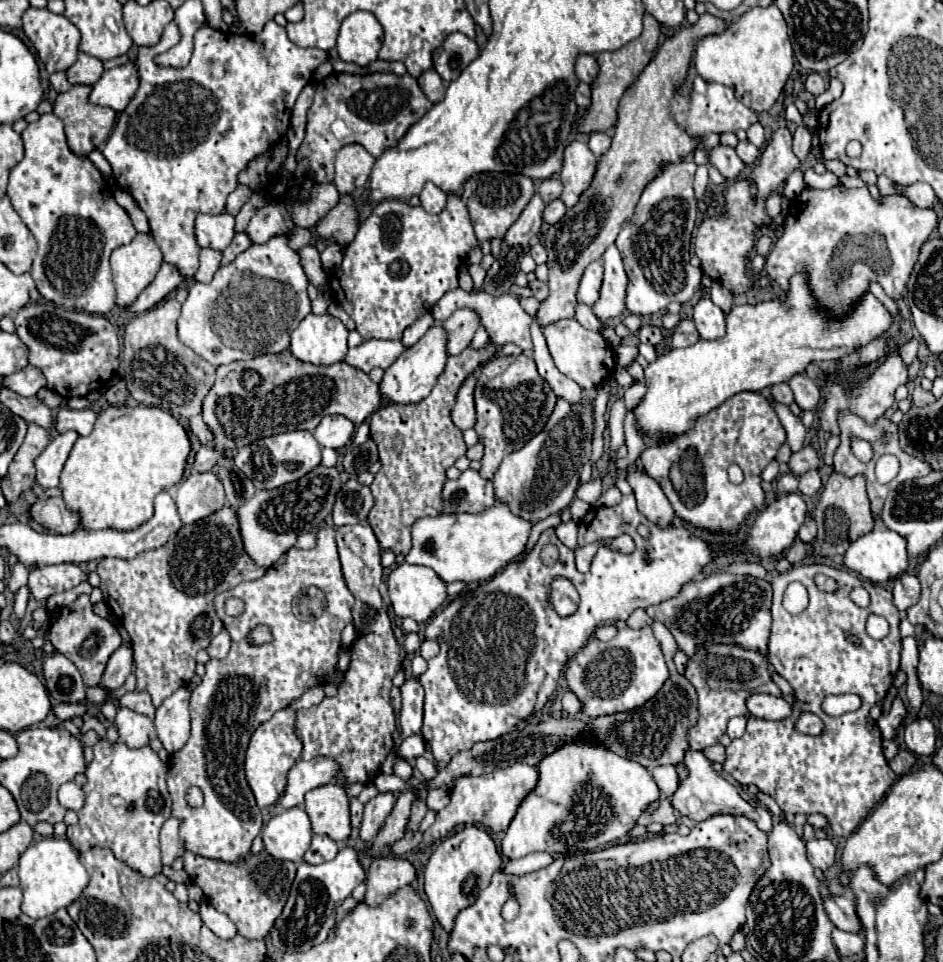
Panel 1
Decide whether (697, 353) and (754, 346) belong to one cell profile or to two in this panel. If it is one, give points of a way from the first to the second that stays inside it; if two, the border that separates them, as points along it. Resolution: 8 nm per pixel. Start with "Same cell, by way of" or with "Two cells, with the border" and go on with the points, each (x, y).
Same cell, by way of (739, 361)

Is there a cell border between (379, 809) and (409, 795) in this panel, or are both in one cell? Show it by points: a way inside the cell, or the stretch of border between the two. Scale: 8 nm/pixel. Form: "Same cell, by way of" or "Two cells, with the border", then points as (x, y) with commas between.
Two cells, with the border (369, 847), (372, 847), (376, 836), (384, 827), (386, 818), (392, 813), (397, 799)

